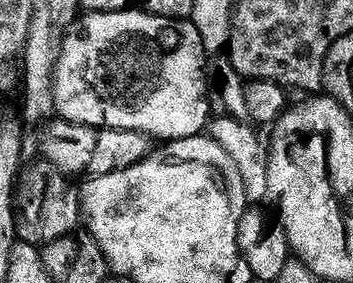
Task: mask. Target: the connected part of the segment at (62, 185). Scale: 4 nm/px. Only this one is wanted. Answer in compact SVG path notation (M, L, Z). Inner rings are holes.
M39 161L39 166L34 166L30 171L23 173L20 178L20 185L16 190L16 238L19 243L26 243L30 246L41 248L52 244L61 238L71 237L77 226L83 225L82 200L77 185L73 186L67 175L61 174L55 166L49 162Z

